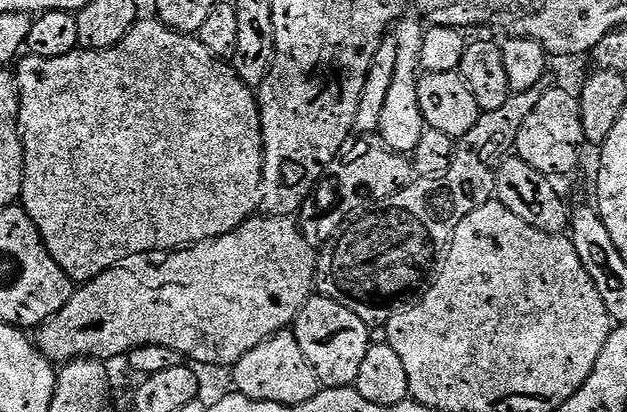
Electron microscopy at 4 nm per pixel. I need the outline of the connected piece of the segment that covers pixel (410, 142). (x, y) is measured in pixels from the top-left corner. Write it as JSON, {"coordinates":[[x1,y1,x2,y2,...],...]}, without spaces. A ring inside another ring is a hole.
{"coordinates":[[402,17,392,31,391,39,393,38,394,44,397,45,393,50,393,75,389,78,389,87,381,98,381,111,377,114,376,133,381,141,387,149,403,155,416,151,421,135,427,129,417,100,417,79,426,27,420,17,412,17]]}

